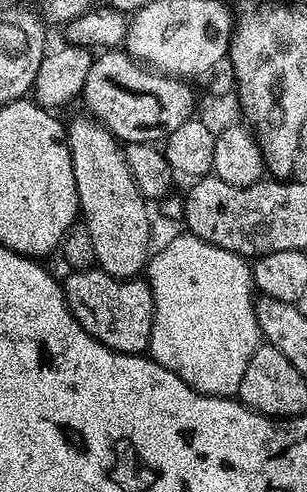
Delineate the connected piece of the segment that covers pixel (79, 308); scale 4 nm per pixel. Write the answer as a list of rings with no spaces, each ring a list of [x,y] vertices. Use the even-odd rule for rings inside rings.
[[[98,268],[71,270],[68,275],[68,278],[64,277],[61,282],[67,307],[69,312],[73,312],[77,324],[81,324],[81,328],[85,328],[85,332],[89,332],[93,340],[122,354],[142,355],[150,347],[155,309],[153,308],[153,292],[146,280],[139,276],[128,279],[114,278]]]

